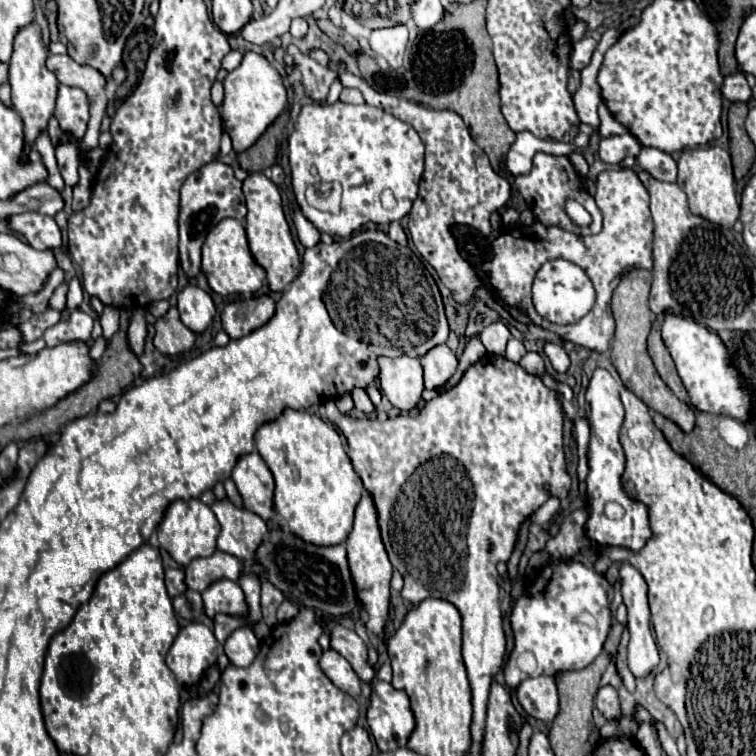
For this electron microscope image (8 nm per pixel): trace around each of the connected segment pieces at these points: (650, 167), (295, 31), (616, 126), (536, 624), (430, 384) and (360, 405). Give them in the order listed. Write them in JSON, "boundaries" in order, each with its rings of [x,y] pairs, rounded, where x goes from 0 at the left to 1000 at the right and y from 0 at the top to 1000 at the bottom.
{"boundaries":[[[[849,196],[849,201],[844,204],[841,212],[868,238],[894,241],[894,214],[886,204],[876,201],[870,196]]],[[[392,24],[386,26],[386,34],[384,34],[384,45],[389,50],[402,50],[407,45],[407,29],[402,24]]],[[[799,138],[791,140],[791,153],[794,153],[794,167],[791,167],[791,177],[796,183],[802,180],[812,180],[812,177],[825,177],[831,175],[820,161],[812,159],[812,153],[804,148],[804,143]]],[[[757,741],[717,751],[698,788],[690,788],[677,804],[680,860],[669,878],[669,905],[683,910],[701,894],[733,894],[746,886],[775,884],[799,854],[807,833],[807,799],[804,767],[786,751]]],[[[582,455],[582,458],[571,460],[558,474],[563,513],[582,513],[582,511],[587,511],[598,500],[603,484],[606,484],[606,474],[590,455]]],[[[468,513],[466,516],[466,526],[468,526],[468,537],[474,545],[481,545],[481,548],[492,548],[497,542],[497,537],[492,534],[492,529],[487,526],[487,521],[476,513]]]]}

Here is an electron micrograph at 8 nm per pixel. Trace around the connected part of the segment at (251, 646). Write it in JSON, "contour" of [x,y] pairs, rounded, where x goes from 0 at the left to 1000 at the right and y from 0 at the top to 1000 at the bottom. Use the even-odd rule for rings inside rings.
{"contour":[[[328,828],[312,831],[302,841],[302,847],[296,852],[299,868],[312,881],[328,881],[328,878],[333,878],[333,873],[341,865],[341,857],[344,857],[344,847],[336,841],[336,836]]]}

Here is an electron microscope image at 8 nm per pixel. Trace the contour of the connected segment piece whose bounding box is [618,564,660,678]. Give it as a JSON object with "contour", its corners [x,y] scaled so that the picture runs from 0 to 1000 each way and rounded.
{"contour":[[[823,746],[820,757],[817,757],[817,767],[823,772],[823,788],[825,788],[825,799],[831,804],[831,833],[833,833],[833,852],[831,852],[831,865],[828,865],[828,878],[831,886],[839,892],[839,897],[854,897],[873,876],[873,862],[868,854],[868,847],[862,844],[860,836],[860,807],[857,807],[857,775],[849,765],[849,759],[836,751],[833,746]]]}

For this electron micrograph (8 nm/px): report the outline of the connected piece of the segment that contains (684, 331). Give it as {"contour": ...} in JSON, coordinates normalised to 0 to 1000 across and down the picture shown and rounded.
{"contour":[[[881,415],[878,431],[876,431],[876,447],[894,479],[897,495],[910,516],[910,524],[923,542],[958,548],[976,556],[989,556],[992,540],[995,540],[992,524],[987,516],[981,516],[974,489],[963,481],[958,455],[950,444],[939,442],[931,431],[921,429],[918,423]]]}

